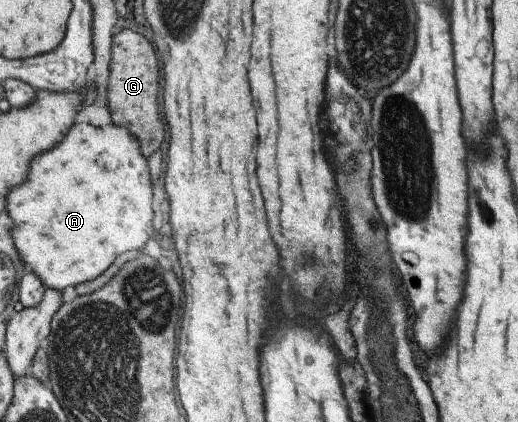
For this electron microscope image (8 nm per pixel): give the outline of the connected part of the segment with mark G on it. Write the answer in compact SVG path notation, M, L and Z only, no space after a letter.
M119 31L111 39L111 61L108 63L107 108L113 125L131 125L137 117L157 115L159 67L149 41L135 31Z

